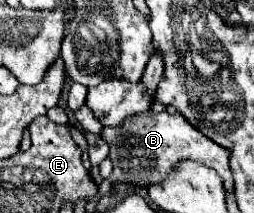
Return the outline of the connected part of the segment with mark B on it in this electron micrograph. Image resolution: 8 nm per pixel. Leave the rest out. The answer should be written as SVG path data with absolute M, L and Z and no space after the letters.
M140 113L134 117L128 117L122 125L110 129L104 127L102 137L110 145L110 159L114 163L114 171L110 175L112 183L128 183L132 187L148 187L154 183L164 181L178 163L190 159L198 161L210 169L214 169L222 181L226 193L234 193L234 179L230 171L230 151L206 135L202 135L198 129L194 129L180 113Z

